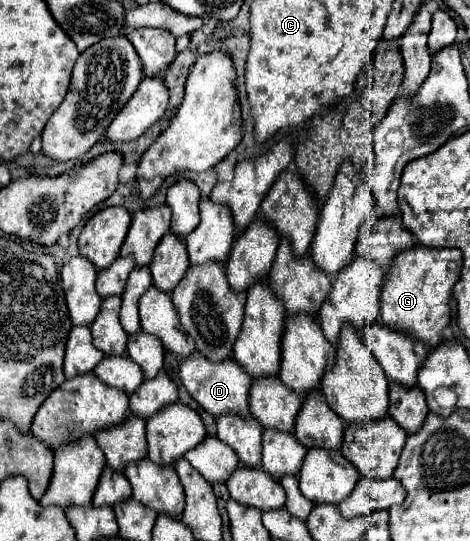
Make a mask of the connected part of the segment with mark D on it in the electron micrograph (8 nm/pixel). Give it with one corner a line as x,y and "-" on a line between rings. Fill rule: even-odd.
192,353
192,357
184,357
184,361
180,363
180,379
186,385
188,393
198,401
200,407
204,407
210,415
220,417
220,415
240,415
240,417
248,417
248,391
250,391
250,383
252,377
248,377
248,373
240,373
240,367
236,365
236,361
232,361
232,357
228,357
228,361
208,361
206,357
200,357
200,353

